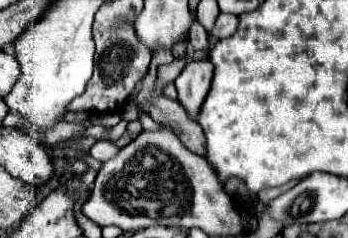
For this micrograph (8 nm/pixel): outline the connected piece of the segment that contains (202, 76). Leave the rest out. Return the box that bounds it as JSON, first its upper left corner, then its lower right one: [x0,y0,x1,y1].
[175,60,215,120]

